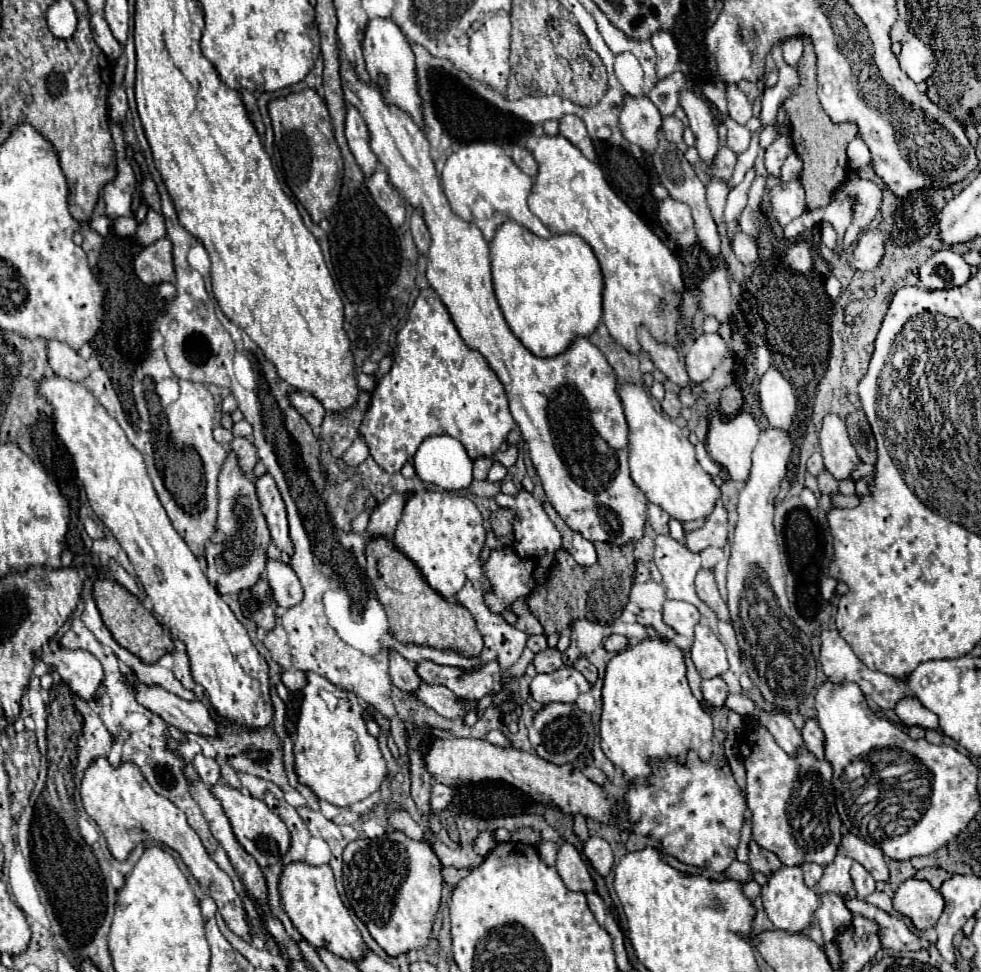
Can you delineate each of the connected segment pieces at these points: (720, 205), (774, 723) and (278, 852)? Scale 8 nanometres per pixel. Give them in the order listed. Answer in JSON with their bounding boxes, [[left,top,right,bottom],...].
[[706,180,730,222],[756,710,802,754],[212,784,290,866]]

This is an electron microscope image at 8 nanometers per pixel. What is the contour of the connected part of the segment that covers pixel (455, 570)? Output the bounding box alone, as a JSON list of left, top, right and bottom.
[394,492,486,600]

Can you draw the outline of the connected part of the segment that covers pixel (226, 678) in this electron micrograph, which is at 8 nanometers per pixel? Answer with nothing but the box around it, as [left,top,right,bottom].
[40,376,274,728]

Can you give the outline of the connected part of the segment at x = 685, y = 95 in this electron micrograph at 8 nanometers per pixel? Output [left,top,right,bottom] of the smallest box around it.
[680,90,720,166]

